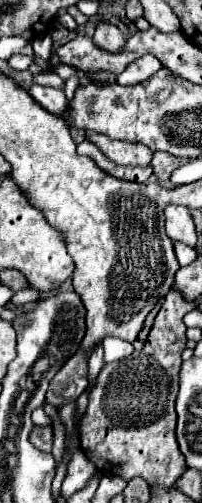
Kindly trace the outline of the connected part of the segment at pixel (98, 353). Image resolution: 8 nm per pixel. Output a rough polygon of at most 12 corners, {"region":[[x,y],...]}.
{"region":[[97,343],[91,353],[91,373],[93,379],[101,371],[103,361],[103,345]]}

